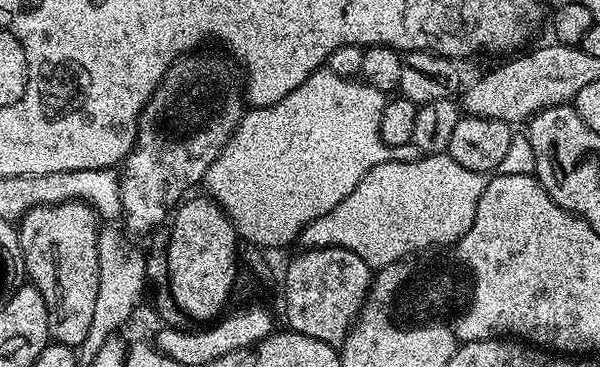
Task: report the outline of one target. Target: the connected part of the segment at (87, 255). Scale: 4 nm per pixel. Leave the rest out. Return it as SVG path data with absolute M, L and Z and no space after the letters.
M91 212L91 224L67 228L67 236L47 236L47 228L39 232L31 256L23 256L24 273L30 283L42 292L49 312L51 340L74 348L82 347L92 325L97 290L100 289L99 217Z

